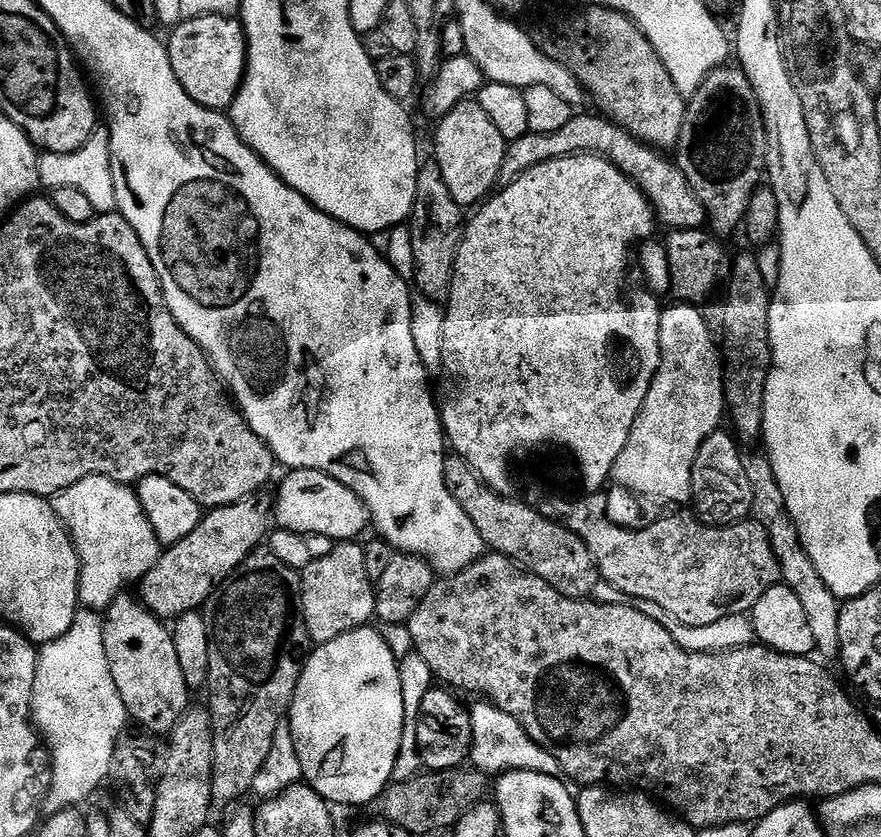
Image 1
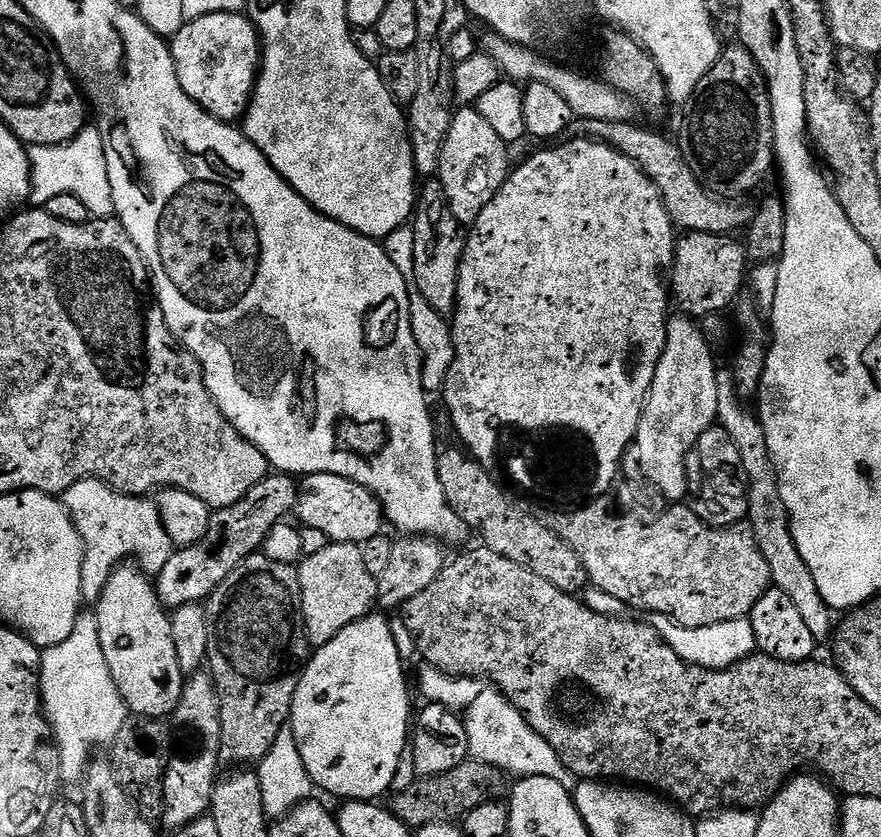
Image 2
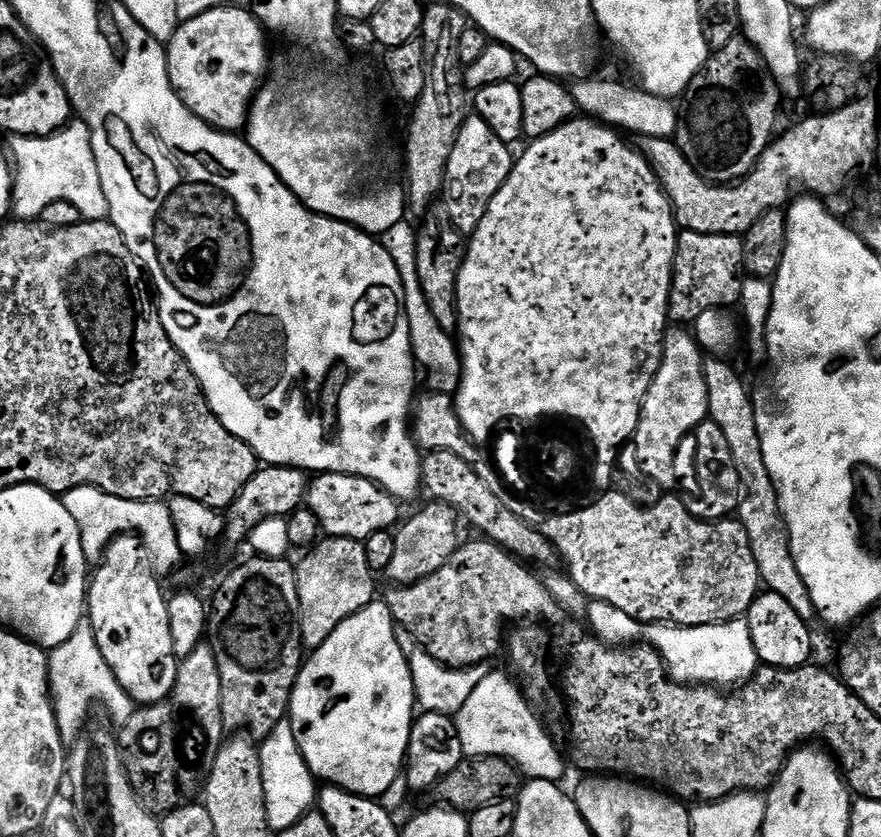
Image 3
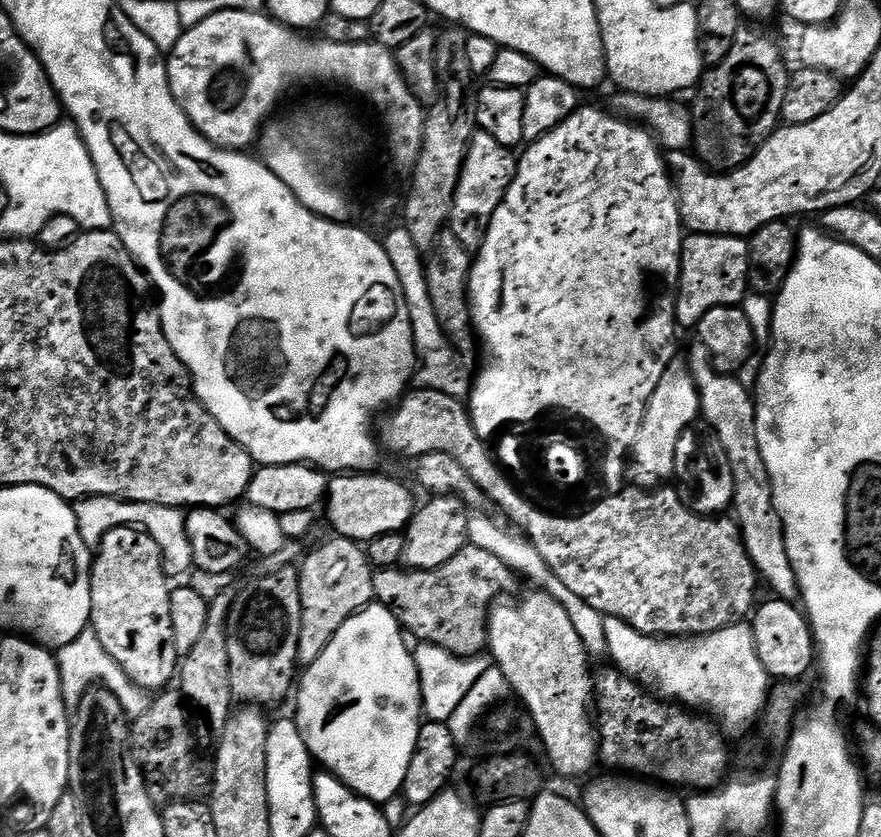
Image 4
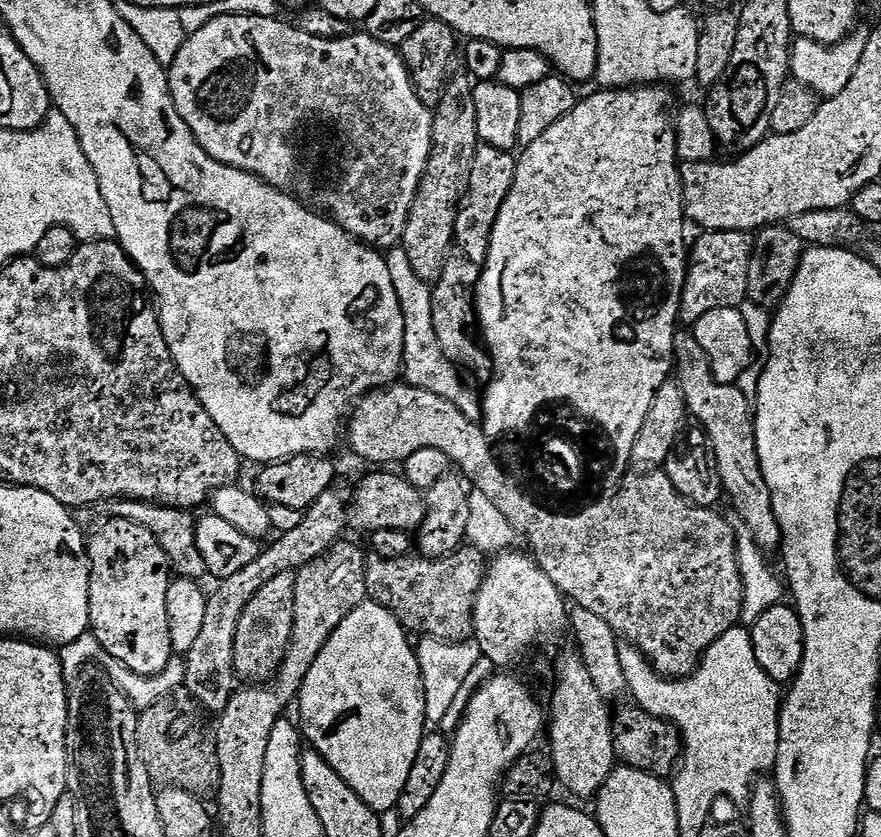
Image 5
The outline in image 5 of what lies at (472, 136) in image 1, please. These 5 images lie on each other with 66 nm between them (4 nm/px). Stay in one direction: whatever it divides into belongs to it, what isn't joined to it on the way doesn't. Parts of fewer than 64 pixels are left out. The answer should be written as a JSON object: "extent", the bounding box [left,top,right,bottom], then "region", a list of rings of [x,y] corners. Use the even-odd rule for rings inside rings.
{"extent":[454,144,517,266],"region":[[[481,144],[474,154],[474,167],[470,169],[470,178],[460,199],[458,218],[454,222],[456,231],[455,247],[470,262],[483,266],[490,254],[490,238],[494,230],[494,222],[498,222],[498,210],[502,210],[502,202],[506,202],[506,194],[510,194],[510,186],[514,186],[517,157],[512,152],[498,150],[489,144]]]}

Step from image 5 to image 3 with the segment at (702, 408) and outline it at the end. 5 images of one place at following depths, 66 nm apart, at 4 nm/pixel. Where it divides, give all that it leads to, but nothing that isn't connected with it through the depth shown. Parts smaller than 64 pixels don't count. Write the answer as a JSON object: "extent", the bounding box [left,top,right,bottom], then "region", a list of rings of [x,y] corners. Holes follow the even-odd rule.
{"extent":[704,358,817,622],"region":[[[724,358],[705,359],[704,377],[708,391],[708,415],[718,426],[722,426],[722,434],[726,434],[726,442],[730,442],[730,454],[734,454],[734,466],[738,466],[742,489],[738,519],[746,530],[746,538],[750,538],[750,550],[754,550],[754,562],[758,562],[763,587],[786,598],[798,618],[812,622],[817,619],[816,607],[810,598],[810,590],[806,590],[806,582],[802,582],[802,574],[798,574],[788,527],[784,524],[784,515],[780,513],[776,487],[762,458],[762,442],[758,438],[758,422],[754,418],[750,388],[728,364],[731,363]]]}

